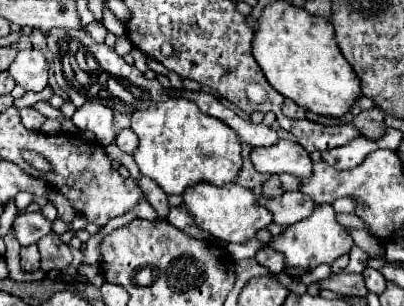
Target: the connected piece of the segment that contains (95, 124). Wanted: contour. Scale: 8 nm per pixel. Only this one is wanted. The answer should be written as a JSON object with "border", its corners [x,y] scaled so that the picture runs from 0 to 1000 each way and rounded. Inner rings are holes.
{"border":[[[213,333],[208,346],[198,346],[178,379],[178,399],[198,425],[223,425],[252,477],[277,471],[287,451],[287,438],[277,431],[277,359],[243,333]]]}

